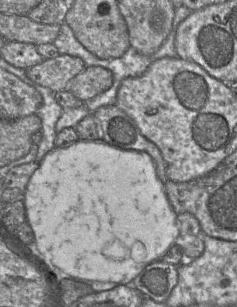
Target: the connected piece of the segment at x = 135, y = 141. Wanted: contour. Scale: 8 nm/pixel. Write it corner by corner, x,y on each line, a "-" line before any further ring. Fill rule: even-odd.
116,104
100,107
91,114
96,120
96,124
98,126
98,131
100,134
100,140
103,140
108,144
123,150
147,152
156,163
157,173
159,177
165,178
165,162
160,150
154,143
150,142
141,134
136,123

